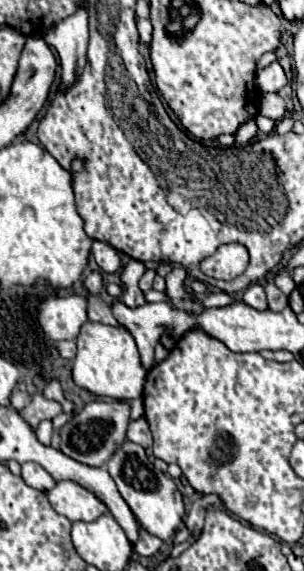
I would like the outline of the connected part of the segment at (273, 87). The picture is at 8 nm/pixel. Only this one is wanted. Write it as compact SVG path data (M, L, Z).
M272 62L268 68L256 74L256 84L260 92L280 92L286 86L286 74L278 62Z

